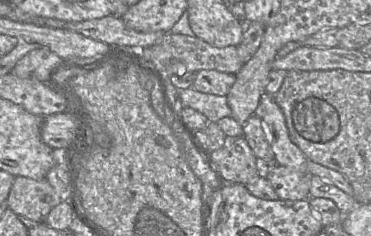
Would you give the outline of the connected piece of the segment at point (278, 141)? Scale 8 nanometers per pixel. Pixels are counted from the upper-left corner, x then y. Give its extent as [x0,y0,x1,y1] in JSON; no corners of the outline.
[254,93,308,173]

